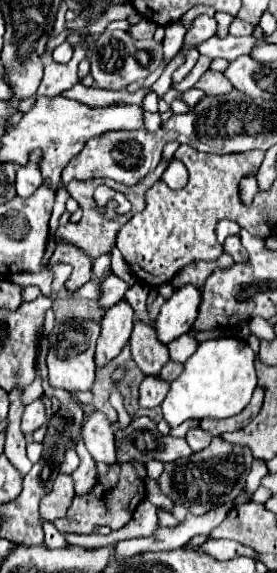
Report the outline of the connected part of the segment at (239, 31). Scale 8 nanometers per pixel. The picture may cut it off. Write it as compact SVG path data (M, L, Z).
M235 17L229 28L229 34L233 36L248 36L252 34L254 28L254 25L248 24L238 17Z

